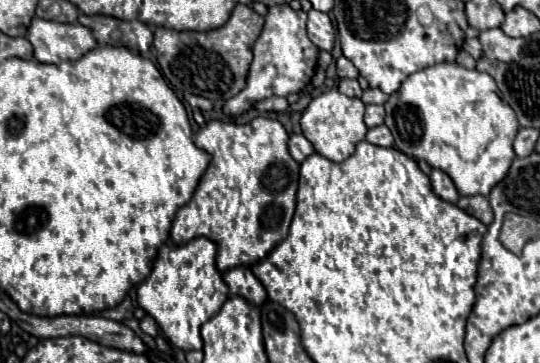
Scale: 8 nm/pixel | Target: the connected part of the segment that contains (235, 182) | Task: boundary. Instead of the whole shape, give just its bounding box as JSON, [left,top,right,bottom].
[171,117,299,273]

